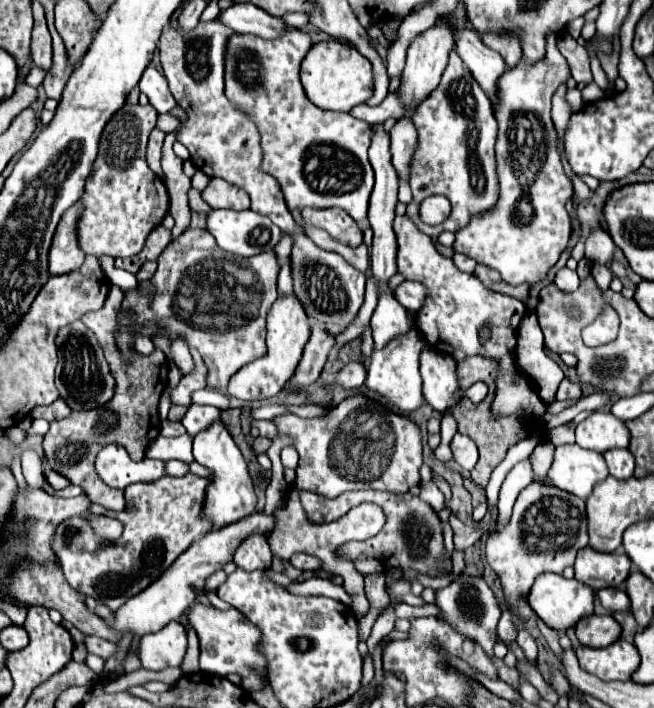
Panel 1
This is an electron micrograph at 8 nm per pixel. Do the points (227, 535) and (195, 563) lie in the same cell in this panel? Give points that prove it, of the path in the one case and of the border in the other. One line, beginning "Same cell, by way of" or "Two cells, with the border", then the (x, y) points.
Same cell, by way of (212, 551)

